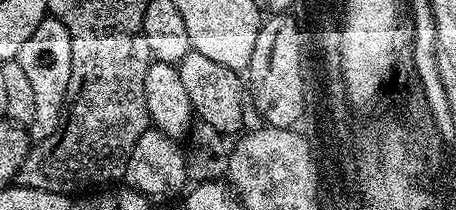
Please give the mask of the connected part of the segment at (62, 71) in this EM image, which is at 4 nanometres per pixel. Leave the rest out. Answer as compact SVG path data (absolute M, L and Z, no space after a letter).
M45 18L38 30L34 30L34 34L30 34L29 40L22 46L18 59L30 82L30 91L34 93L34 122L30 126L30 136L33 141L41 140L58 130L64 116L64 105L68 102L72 61L70 30L66 30L62 22Z

